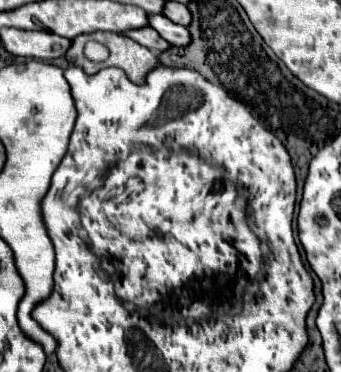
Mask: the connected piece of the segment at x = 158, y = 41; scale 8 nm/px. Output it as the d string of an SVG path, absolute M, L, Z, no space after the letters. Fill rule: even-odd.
M140 27L140 29L130 29L124 33L126 37L134 39L136 43L140 43L142 47L148 47L152 51L166 51L170 47L170 43L166 43L156 31L152 31L150 27Z

